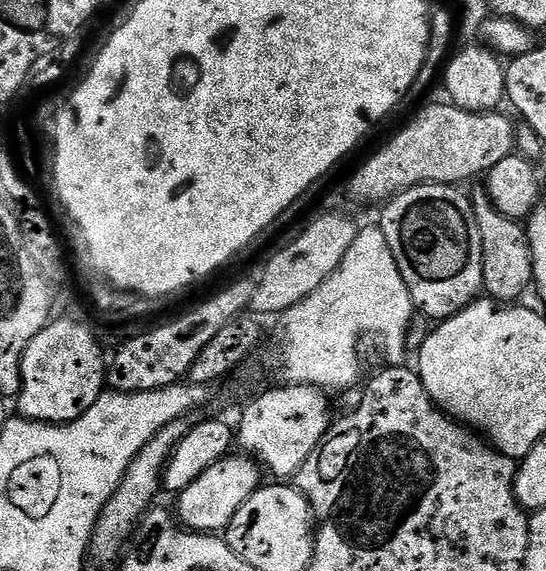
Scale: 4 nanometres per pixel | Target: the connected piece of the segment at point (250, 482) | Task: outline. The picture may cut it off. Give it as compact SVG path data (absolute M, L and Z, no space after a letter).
M248 456L233 457L220 458L211 468L207 468L207 472L203 472L203 476L199 476L199 480L195 480L195 484L176 495L175 514L184 529L198 534L228 530L235 512L239 512L241 505L262 485L263 470L254 459Z

